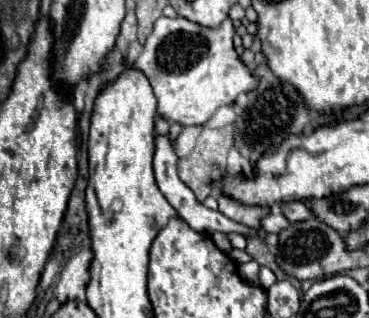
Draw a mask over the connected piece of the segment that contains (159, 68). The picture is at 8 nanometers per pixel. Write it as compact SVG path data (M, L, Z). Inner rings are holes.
M162 16L156 20L154 30L146 38L144 50L134 66L150 80L158 100L158 116L182 126L202 126L220 106L232 104L238 94L256 86L252 68L248 68L234 50L232 36L234 24L230 18L226 18L216 30L188 22L180 16Z

